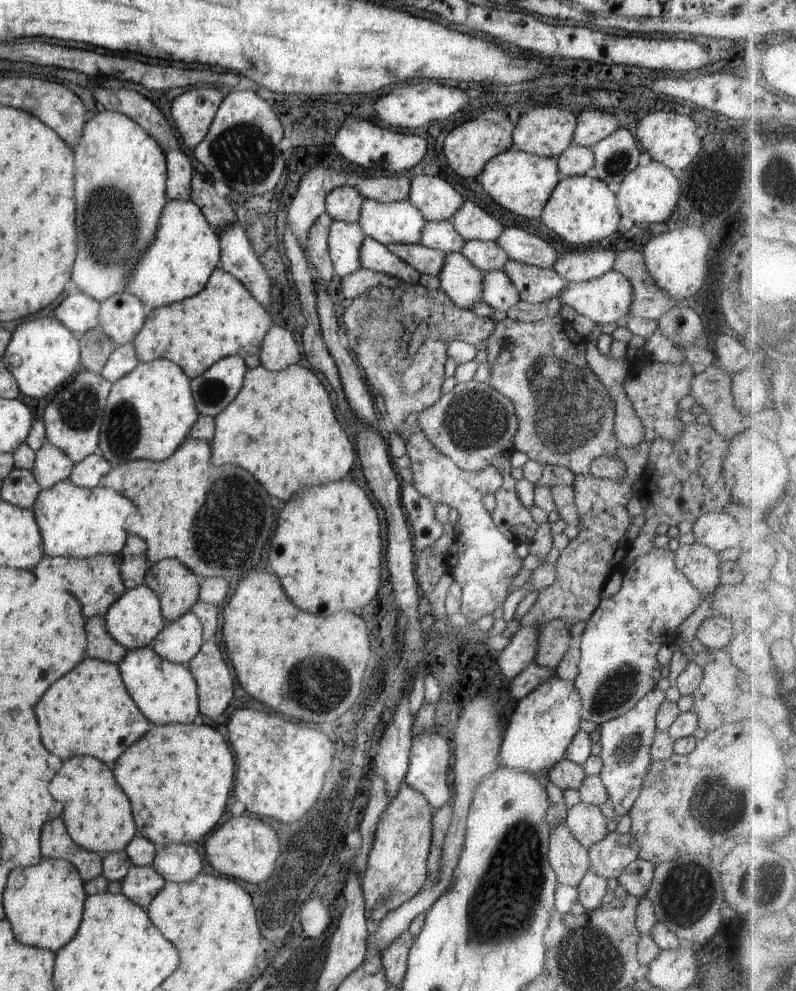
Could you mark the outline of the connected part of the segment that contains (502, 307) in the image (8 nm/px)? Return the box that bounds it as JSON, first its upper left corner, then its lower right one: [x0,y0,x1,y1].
[482,270,520,312]

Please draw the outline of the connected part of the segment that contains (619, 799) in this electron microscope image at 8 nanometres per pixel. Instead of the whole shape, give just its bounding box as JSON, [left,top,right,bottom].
[598,687,665,819]

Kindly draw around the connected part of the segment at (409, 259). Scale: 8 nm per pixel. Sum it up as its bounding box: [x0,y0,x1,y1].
[386,244,446,276]

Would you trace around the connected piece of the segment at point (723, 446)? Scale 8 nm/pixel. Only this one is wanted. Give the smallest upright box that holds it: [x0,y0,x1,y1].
[621,421,731,569]

